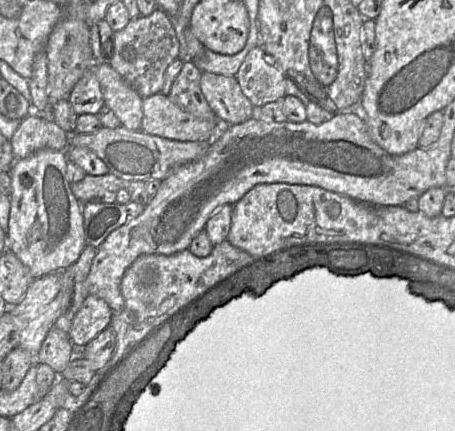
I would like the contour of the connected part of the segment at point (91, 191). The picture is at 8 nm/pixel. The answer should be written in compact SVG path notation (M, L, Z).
M111 173L100 176L86 174L81 181L71 183L72 193L81 204L114 203L117 192L122 188L127 189L127 182Z

